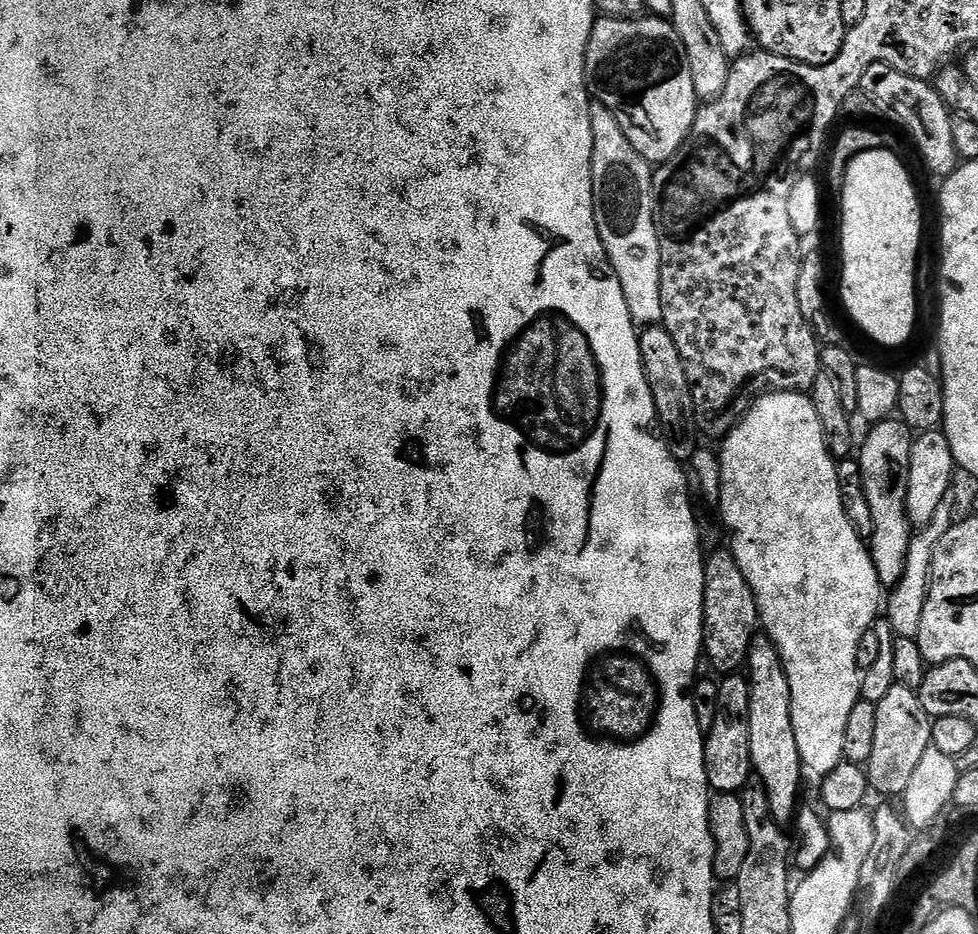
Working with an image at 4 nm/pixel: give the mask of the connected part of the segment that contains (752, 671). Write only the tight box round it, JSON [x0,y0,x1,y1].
[746,634,802,826]

